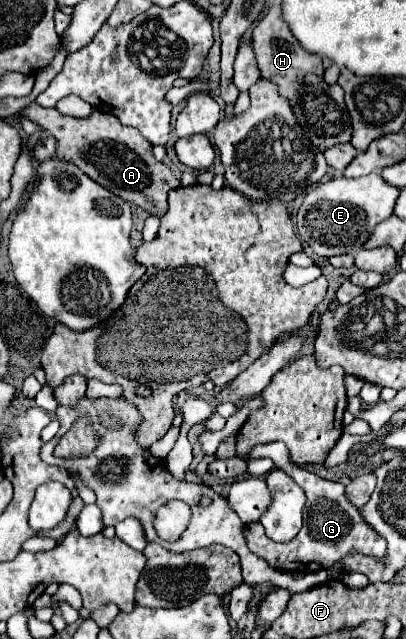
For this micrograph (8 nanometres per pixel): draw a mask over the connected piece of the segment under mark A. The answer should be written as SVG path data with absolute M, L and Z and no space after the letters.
M35 102L27 106L25 116L51 132L51 136L57 140L59 160L75 164L91 180L125 202L141 206L153 216L163 216L167 212L167 192L177 188L179 180L165 164L155 160L153 146L141 136L137 128L121 124L117 116L107 112L93 110L87 118L75 118L59 114L55 108L43 108Z

